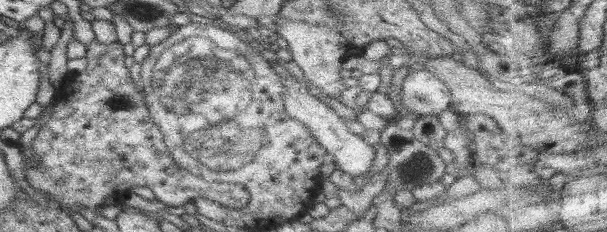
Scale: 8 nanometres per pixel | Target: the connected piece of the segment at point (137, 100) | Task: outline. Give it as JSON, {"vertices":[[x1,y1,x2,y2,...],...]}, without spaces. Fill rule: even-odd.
{"vertices":[[93,40,87,48,86,58,87,68,84,72,70,74,57,91,53,102,54,111,31,143,35,159,41,163,37,168,24,164,24,175,31,187,52,194,67,213,78,212,80,206,92,209,102,206,105,198,111,194,122,194,132,186,150,188,156,199,168,206,183,206,197,197,205,197,233,209,241,209,249,203,250,194,241,184,203,180,175,164,150,115,145,95,142,90,137,90,140,86,134,84,130,78,129,69,124,64,125,56,121,43,116,41,112,44,99,44,97,40]]}

